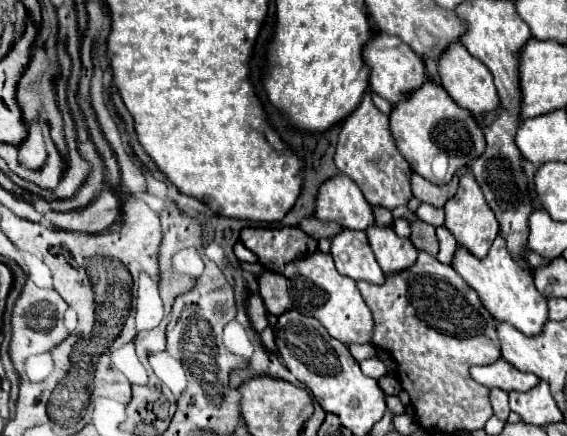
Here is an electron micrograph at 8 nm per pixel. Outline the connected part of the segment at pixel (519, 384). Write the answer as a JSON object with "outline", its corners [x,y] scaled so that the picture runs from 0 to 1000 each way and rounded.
{"outline":[[[889,821],[875,826],[871,835],[861,839],[836,839],[829,849],[832,867],[861,890],[885,890],[892,899],[914,894],[914,899],[931,899],[949,881],[952,872],[935,858],[935,853],[917,853],[903,835],[896,835]]]}

